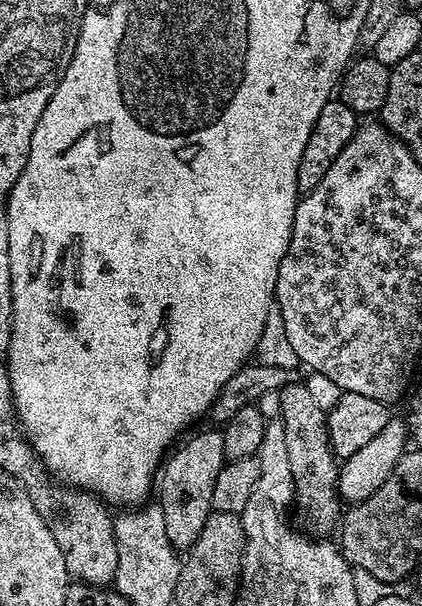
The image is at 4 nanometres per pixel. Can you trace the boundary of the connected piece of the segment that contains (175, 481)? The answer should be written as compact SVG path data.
M220 429L205 430L194 438L188 438L166 457L159 474L159 505L163 512L167 537L178 552L188 552L199 540L203 524L207 524L210 514L214 511L215 480L227 461Z

